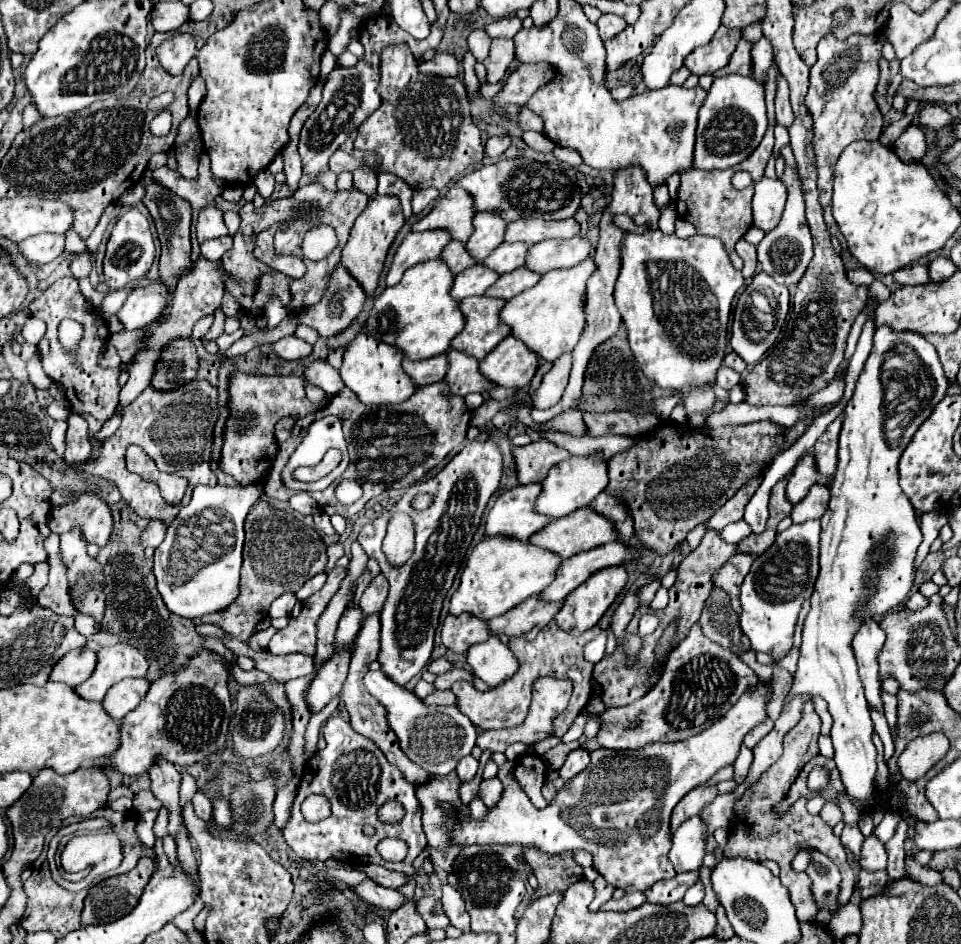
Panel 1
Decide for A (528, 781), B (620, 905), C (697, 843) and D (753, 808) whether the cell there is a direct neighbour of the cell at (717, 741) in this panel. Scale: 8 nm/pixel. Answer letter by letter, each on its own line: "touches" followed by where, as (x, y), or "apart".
A: touches (525, 792)
B: touches (635, 891)
C: touches (668, 853)
D: apart

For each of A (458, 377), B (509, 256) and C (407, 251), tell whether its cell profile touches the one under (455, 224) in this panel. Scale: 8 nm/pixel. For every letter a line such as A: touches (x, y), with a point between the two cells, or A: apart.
A: apart
B: apart
C: touches (435, 229)

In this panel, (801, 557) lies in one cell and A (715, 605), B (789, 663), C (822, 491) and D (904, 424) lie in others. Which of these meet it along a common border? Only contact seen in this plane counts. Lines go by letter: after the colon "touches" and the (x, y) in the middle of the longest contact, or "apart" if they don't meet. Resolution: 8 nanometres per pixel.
A: touches (739, 623)
B: touches (784, 655)
C: touches (806, 521)
D: touches (818, 558)

